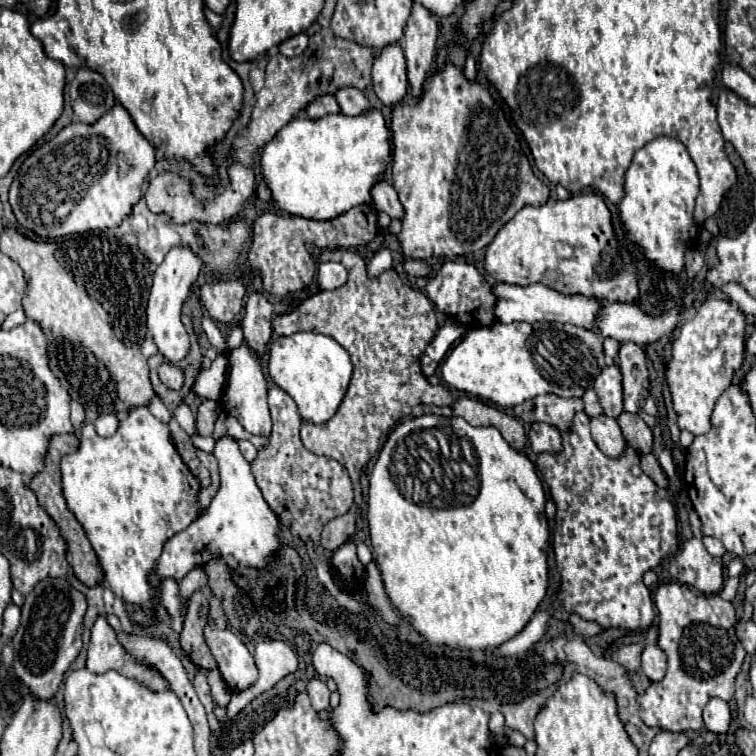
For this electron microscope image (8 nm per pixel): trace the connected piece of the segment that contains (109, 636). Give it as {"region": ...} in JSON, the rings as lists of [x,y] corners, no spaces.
{"region":[[[101,615],[93,629],[91,629],[91,643],[87,651],[87,669],[91,673],[105,673],[109,669],[115,669],[121,675],[129,675],[137,679],[139,683],[145,683],[147,687],[153,687],[155,691],[169,689],[169,683],[157,675],[157,671],[149,671],[149,667],[137,667],[129,655],[125,655],[125,649],[121,643],[117,643],[117,635],[113,635],[113,629]]]}

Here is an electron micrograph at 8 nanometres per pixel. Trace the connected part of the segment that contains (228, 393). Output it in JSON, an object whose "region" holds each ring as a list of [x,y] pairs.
{"region":[[[247,343],[233,349],[229,355],[229,375],[227,375],[227,385],[225,385],[223,393],[225,393],[223,399],[225,399],[227,413],[233,415],[247,433],[251,433],[251,435],[269,435],[271,433],[265,377],[263,377],[259,359],[253,355],[253,351],[247,347]]]}

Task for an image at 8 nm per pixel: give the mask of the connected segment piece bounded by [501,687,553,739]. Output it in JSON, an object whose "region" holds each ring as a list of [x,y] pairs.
{"region":[[[543,689],[531,697],[525,697],[519,703],[511,703],[511,705],[503,705],[501,711],[507,719],[507,727],[509,729],[517,729],[521,731],[527,739],[533,739],[533,721],[537,711],[541,709],[541,705],[545,703],[545,699],[551,695],[553,689]]]}

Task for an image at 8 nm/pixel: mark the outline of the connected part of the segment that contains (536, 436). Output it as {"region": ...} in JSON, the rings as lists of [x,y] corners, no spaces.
{"region":[[[545,423],[531,425],[529,441],[531,441],[531,447],[533,447],[535,453],[551,453],[551,455],[557,455],[557,453],[563,451],[561,433],[555,427],[549,427]]]}

